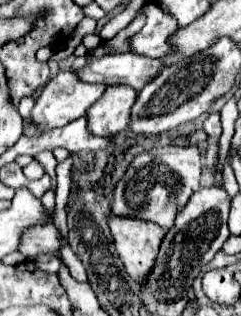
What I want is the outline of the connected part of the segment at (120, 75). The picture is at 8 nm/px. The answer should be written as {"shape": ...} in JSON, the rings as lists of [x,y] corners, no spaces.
{"shape":[[[109,55],[95,59],[73,71],[83,83],[103,83],[103,85],[129,85],[135,91],[141,91],[145,83],[157,75],[157,59],[141,59],[141,55]]]}

